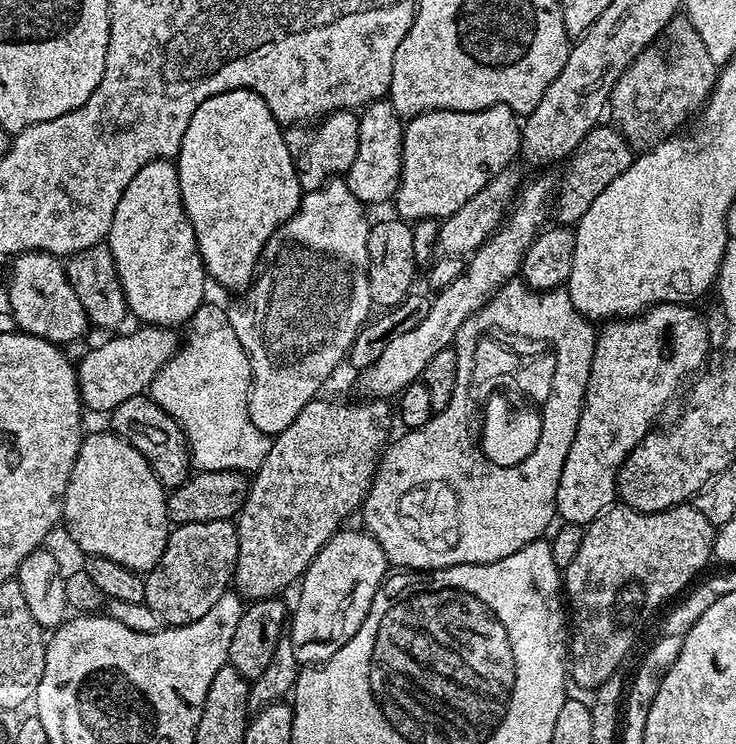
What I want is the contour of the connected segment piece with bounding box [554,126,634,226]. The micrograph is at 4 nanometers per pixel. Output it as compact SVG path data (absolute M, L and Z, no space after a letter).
M614 126L604 127L592 128L567 161L568 169L558 180L558 191L554 196L554 220L557 225L575 226L582 214L590 210L594 198L598 198L598 194L602 194L602 190L606 190L606 186L610 186L610 182L621 176L633 162L634 149L628 139Z

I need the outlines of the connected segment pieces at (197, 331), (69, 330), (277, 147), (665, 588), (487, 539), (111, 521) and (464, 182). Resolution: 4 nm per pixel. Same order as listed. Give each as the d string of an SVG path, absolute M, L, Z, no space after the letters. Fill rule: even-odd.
M201 304L190 321L192 334L158 372L147 395L173 416L188 439L193 465L199 471L255 473L265 461L273 439L258 430L249 414L252 367L230 322L227 309Z
M24 252L11 264L7 307L19 331L29 332L31 336L49 340L52 344L69 346L90 328L86 310L70 286L66 264L61 257L51 256L49 252Z
M235 88L222 94L214 94L194 110L194 118L190 118L190 126L186 126L186 134L182 134L182 146L180 155L175 157L174 163L178 170L178 182L180 183L180 193L186 214L190 218L190 226L194 226L196 235L196 245L200 251L200 257L204 260L204 270L209 277L212 276L224 288L229 288L232 292L243 293L252 287L253 279L258 271L258 265L261 263L264 255L266 242L276 233L277 228L284 224L300 208L300 183L296 173L296 162L291 150L288 148L288 140L284 136L285 129L270 114L270 106L258 95L257 92L251 92L248 88Z
M688 502L673 504L672 507L662 510L661 512L639 512L633 508L613 506L609 508L607 512L602 513L597 520L594 520L591 524L587 525L587 527L584 529L582 547L578 549L578 555L574 557L574 562L570 562L570 566L566 566L564 569L562 569L562 592L566 597L567 607L570 609L571 683L573 680L573 682L580 688L595 690L600 687L602 682L606 682L606 678L617 675L617 673L621 671L620 663L627 658L628 651L630 651L636 644L636 635L639 634L640 627L642 627L643 624L646 623L656 611L659 613L661 609L663 609L665 605L669 603L669 601L671 601L673 598L679 597L681 593L683 593L685 589L687 589L689 585L691 585L693 581L697 579L695 576L707 566L708 559L710 561L713 559L714 553L712 551L712 547L714 546L715 541L716 528L714 525L711 524L709 520L703 516L703 514L698 514L698 510Z
M516 278L502 285L474 315L466 318L466 322L462 322L462 330L458 330L454 341L457 353L472 354L481 340L492 334L495 328L500 332L517 332L528 340L545 340L546 343L556 347L552 347L556 357L553 386L549 397L542 404L542 414L548 419L548 424L544 424L544 440L540 440L540 448L536 448L536 456L532 456L532 460L520 464L520 468L508 468L506 476L498 466L489 467L480 456L476 455L476 452L472 452L468 440L463 440L464 415L470 410L470 404L464 397L469 385L464 382L454 386L454 396L450 398L446 410L435 413L432 420L426 422L426 426L401 431L401 436L397 440L395 437L385 447L384 454L380 457L380 466L376 469L376 477L372 479L368 497L362 505L363 527L382 546L389 565L397 569L431 570L459 564L498 562L502 558L510 558L510 554L522 550L522 546L541 539L553 527L552 520L557 519L558 482L562 478L562 466L566 462L566 454L576 437L578 418L584 409L586 382L590 382L590 366L594 358L598 332L593 321L581 314L574 306L574 302L570 302L567 291L538 292ZM420 472L444 472L444 482L448 484L448 488L452 488L452 492L456 492L456 496L460 496L460 512L456 512L456 532L460 532L460 536L456 536L452 544L440 544L440 548L420 548L420 501L418 500Z
M111 430L89 431L80 444L74 470L64 495L63 527L68 527L68 536L81 548L84 556L111 558L122 562L135 572L146 574L159 562L168 545L170 521L166 489L154 474L154 470L142 458L142 454L130 442Z
M505 106L477 112L438 110L413 116L404 125L400 185L394 197L395 215L405 222L443 221L458 206L470 202L486 182L520 156L521 121Z

